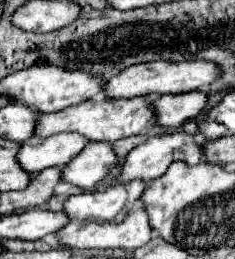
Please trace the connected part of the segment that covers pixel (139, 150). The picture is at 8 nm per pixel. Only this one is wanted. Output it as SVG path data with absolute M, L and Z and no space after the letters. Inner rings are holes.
M174 132L174 134L160 134L150 136L144 144L136 146L124 166L116 182L126 180L154 180L162 176L168 166L176 160L184 160L186 164L198 164L204 158L204 148L196 140L196 136L188 132Z

